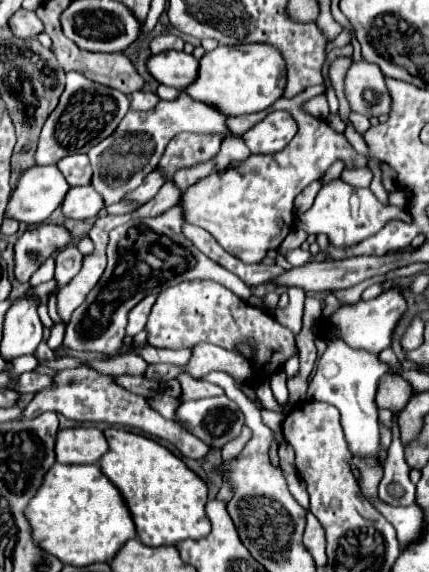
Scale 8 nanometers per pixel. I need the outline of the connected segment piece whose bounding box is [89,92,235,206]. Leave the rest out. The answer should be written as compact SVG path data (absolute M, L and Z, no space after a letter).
M181 92L179 98L175 100L161 100L155 108L147 112L129 110L121 120L121 124L117 126L117 130L89 150L89 158L93 164L93 182L91 182L93 188L101 192L101 196L105 198L105 206L119 202L129 190L135 190L149 172L157 168L165 144L169 144L169 140L175 134L185 130L193 134L217 134L221 136L221 140L225 140L229 136L235 136L225 126L227 118L229 116L217 112L217 108L201 104L189 98L189 94L185 92Z

